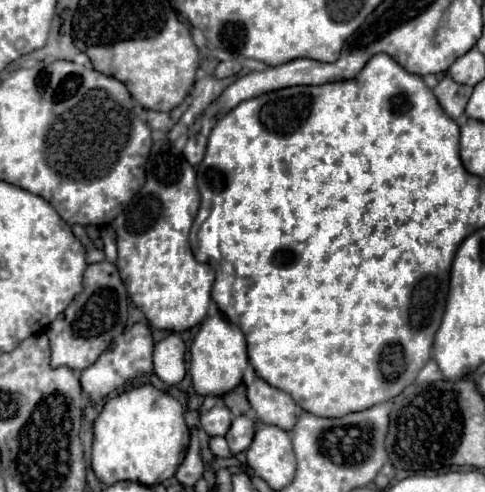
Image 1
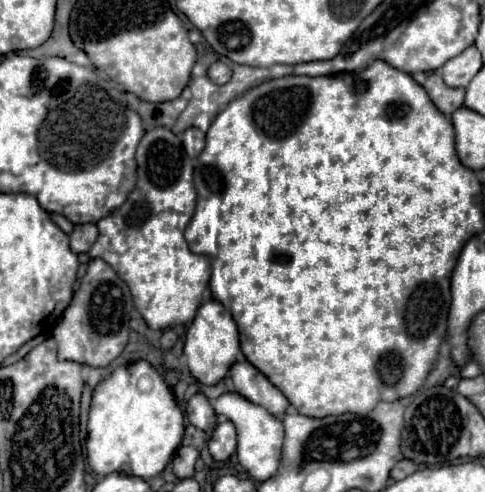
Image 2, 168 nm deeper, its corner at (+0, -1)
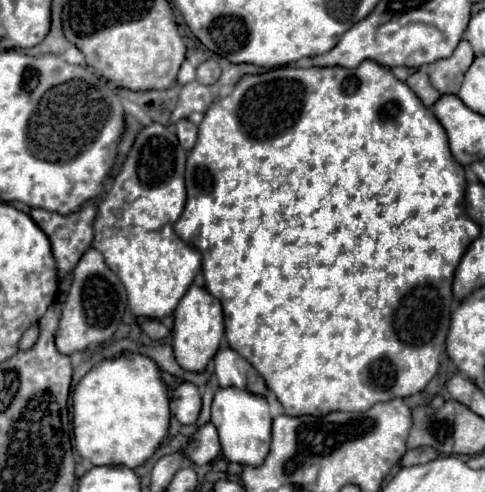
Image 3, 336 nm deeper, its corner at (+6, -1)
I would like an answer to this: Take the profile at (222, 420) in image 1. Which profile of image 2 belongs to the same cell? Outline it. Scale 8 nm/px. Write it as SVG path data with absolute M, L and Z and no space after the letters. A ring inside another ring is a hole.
M198 392L194 394L188 404L186 404L186 416L188 416L188 422L200 430L210 430L216 426L216 414L208 402L208 398Z

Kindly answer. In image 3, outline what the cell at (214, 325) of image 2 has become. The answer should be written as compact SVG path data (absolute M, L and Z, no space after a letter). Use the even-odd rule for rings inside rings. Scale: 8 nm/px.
M192 284L174 312L174 356L176 356L176 362L188 372L204 372L208 362L220 350L222 338L224 338L224 314L222 314L220 302L206 288L198 288L196 284Z

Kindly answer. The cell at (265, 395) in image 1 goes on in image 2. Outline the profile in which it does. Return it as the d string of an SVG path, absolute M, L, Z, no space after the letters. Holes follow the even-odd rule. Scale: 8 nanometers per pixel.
M238 358L230 366L228 376L232 378L238 394L246 396L254 404L262 404L274 416L284 416L288 406L286 396L274 388L274 384L270 384L270 380L266 380L266 376L262 376L262 372L258 372L258 368L254 368L248 360Z

